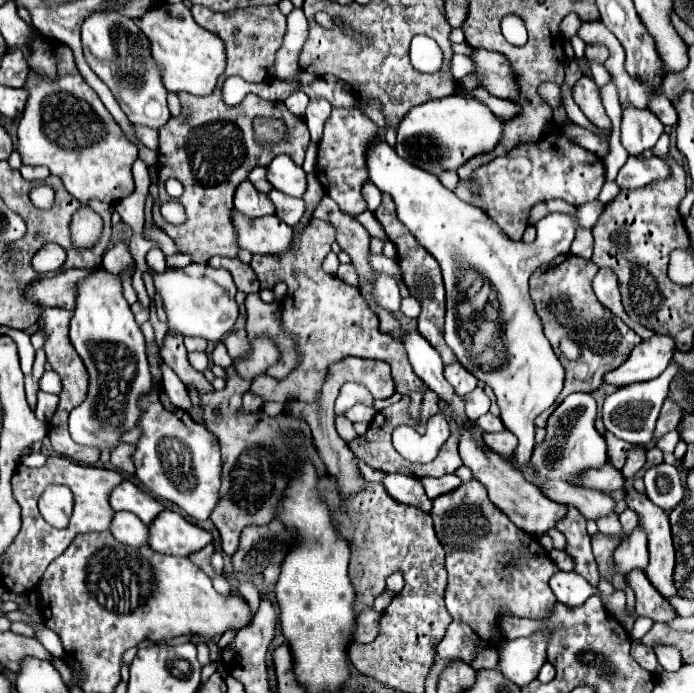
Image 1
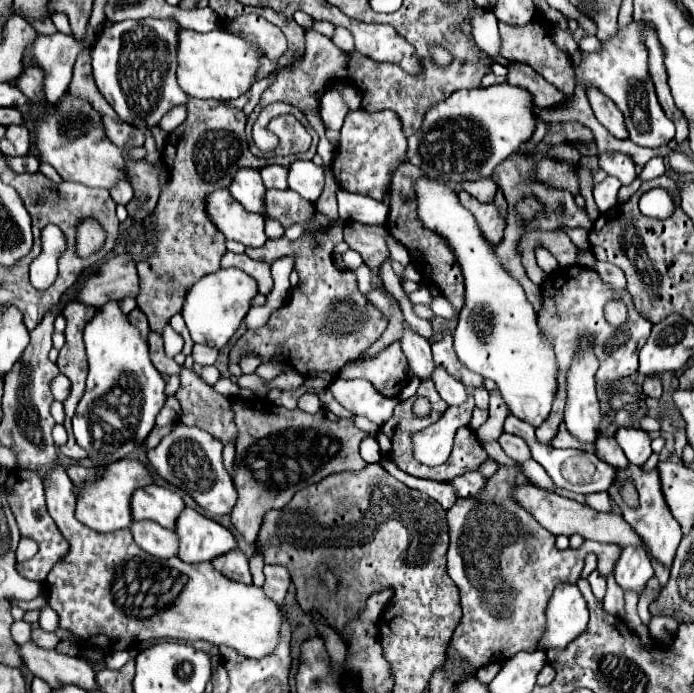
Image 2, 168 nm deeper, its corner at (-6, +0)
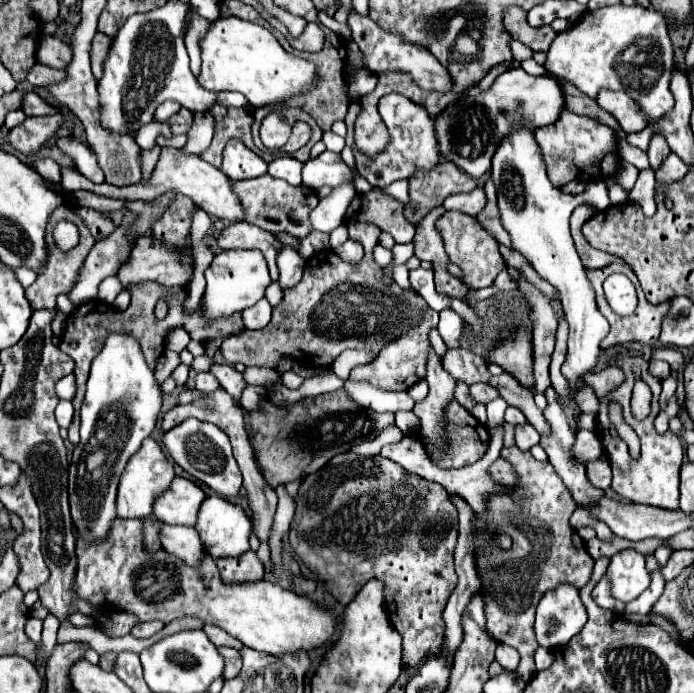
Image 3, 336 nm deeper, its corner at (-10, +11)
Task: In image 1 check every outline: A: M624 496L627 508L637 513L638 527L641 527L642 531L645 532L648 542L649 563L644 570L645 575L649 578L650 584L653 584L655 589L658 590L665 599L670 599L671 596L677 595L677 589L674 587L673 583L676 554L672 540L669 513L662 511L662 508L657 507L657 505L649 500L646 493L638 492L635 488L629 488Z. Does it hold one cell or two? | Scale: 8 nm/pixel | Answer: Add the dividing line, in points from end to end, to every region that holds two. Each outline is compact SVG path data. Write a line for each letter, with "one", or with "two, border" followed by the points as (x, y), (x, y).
A: one

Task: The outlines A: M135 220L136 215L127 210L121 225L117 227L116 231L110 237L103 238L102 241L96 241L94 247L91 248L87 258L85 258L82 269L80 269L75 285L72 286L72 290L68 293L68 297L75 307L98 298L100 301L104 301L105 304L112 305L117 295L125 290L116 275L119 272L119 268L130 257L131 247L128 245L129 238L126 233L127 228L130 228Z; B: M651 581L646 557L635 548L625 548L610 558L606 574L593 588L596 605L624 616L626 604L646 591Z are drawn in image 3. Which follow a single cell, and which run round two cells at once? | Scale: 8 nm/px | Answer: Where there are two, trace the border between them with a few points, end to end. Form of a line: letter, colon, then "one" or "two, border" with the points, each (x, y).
A: two, border (115, 276), (107, 276), (98, 285), (98, 297)
B: two, border (606, 574), (609, 581), (610, 594), (625, 604)

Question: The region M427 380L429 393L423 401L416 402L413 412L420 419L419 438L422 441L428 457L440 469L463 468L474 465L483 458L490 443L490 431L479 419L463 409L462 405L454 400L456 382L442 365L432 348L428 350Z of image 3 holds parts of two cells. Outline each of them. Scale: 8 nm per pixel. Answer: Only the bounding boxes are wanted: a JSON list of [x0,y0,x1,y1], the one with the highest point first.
[[413,348,456,463],[437,400,490,469]]

